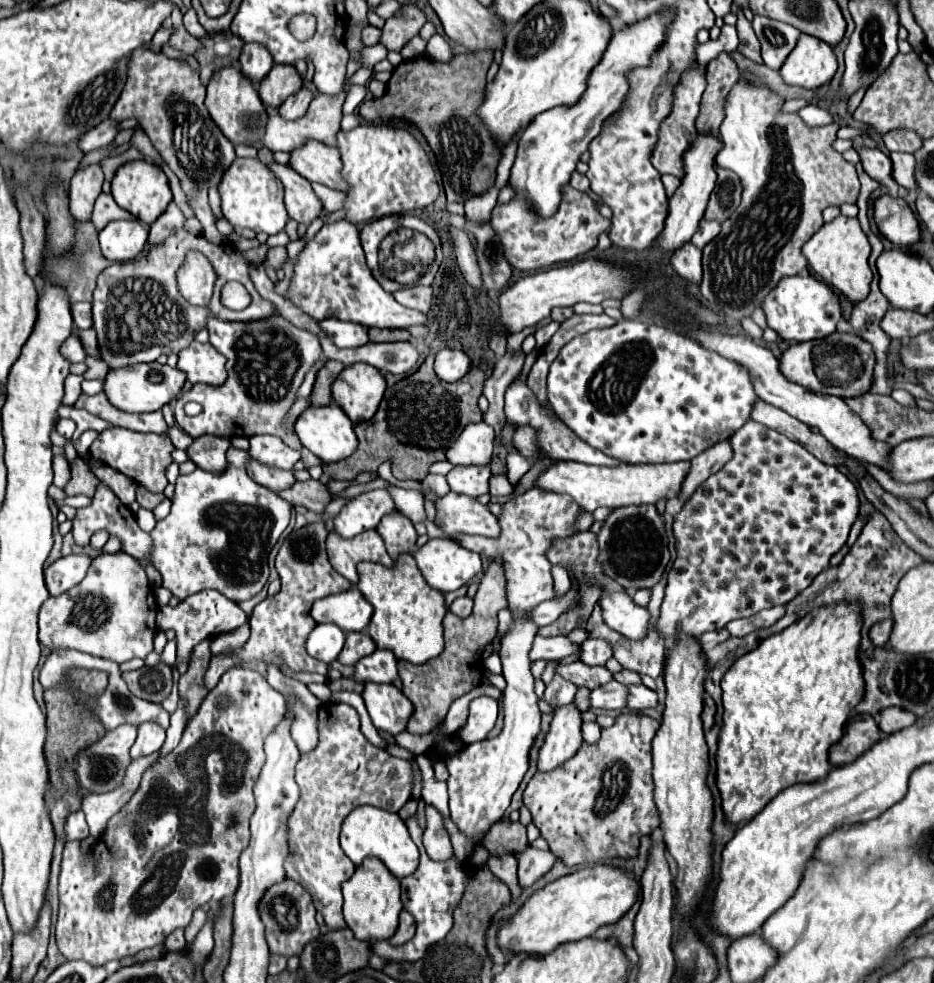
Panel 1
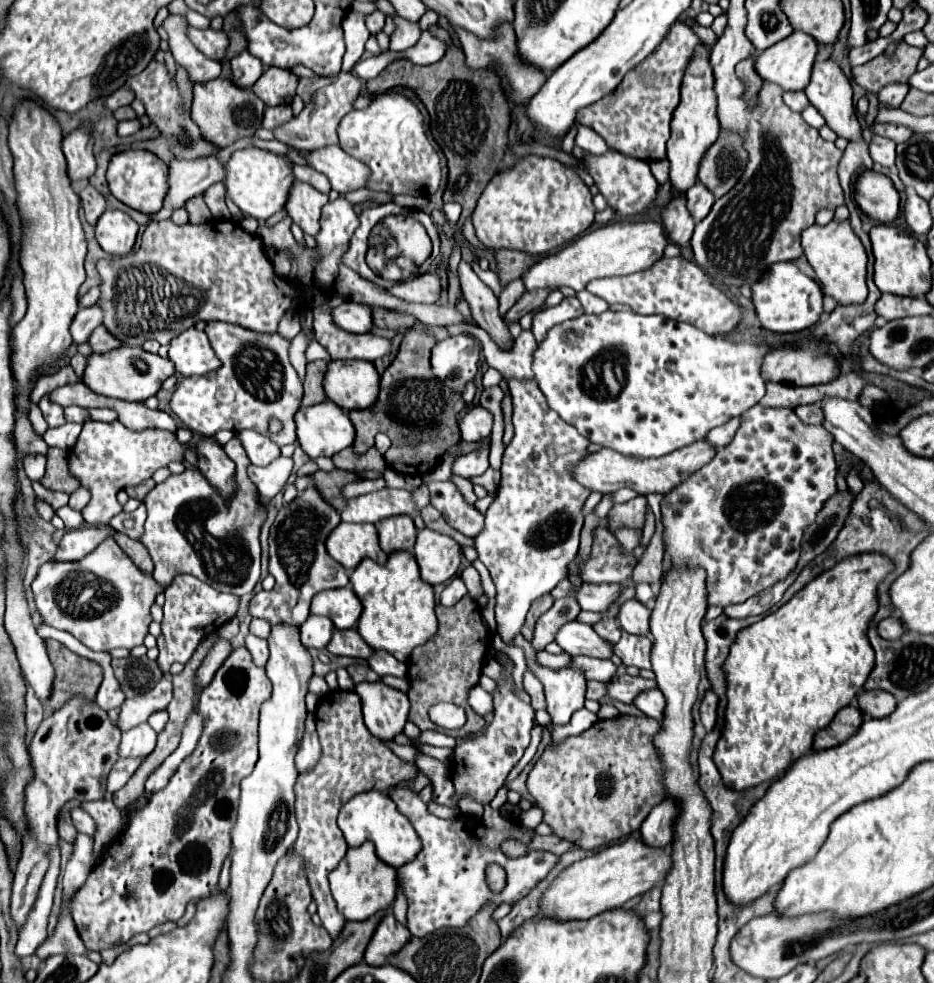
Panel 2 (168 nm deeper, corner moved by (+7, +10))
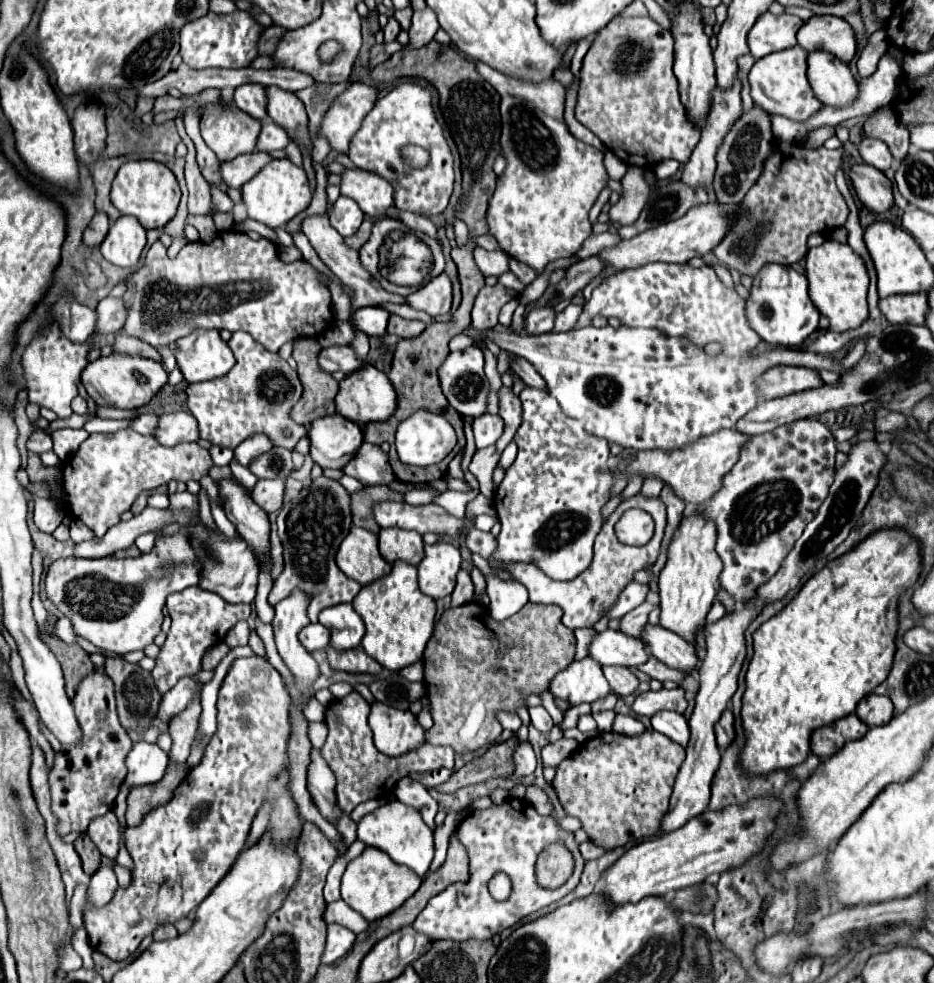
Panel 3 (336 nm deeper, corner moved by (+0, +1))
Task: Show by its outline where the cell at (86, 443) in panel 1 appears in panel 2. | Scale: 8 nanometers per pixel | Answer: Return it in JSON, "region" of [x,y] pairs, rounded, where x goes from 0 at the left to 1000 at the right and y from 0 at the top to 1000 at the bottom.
{"region":[[[67,431],[67,433],[61,433],[61,435],[52,435],[48,439],[48,450],[52,454],[61,454],[61,456],[67,456],[67,458],[76,458],[82,450],[82,444],[87,439],[87,431]]]}

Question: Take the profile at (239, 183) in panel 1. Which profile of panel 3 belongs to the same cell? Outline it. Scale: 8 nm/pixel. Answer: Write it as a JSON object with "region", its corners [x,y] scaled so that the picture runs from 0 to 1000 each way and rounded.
{"region":[[[293,162],[259,188],[259,204],[266,213],[266,221],[291,233],[306,229],[313,221],[323,217],[332,209],[332,202],[334,196],[330,190],[330,180],[325,172],[315,168],[310,162]]]}

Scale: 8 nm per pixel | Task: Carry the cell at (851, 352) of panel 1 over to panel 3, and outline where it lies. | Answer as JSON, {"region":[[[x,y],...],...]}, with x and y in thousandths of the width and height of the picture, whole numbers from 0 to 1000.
{"region":[[[831,371],[822,375],[822,379],[814,381],[812,398],[816,406],[831,406],[831,404],[842,404],[846,400],[876,396],[880,390],[882,388],[878,386],[878,381],[869,375]]]}

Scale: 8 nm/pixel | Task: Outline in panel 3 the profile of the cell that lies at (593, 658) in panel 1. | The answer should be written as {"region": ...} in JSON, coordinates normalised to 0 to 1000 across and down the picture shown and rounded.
{"region":[[[690,611],[687,615],[683,615],[681,620],[677,620],[675,624],[670,624],[664,630],[664,642],[672,648],[683,648],[687,644],[687,638],[694,634],[694,624],[700,620],[702,615],[698,611]]]}

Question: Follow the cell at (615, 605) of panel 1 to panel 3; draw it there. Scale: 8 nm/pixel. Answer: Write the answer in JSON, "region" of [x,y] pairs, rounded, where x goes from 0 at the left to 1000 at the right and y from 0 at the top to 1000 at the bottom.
{"region":[[[690,636],[685,650],[696,660],[700,668],[711,672],[711,677],[728,681],[732,685],[741,685],[747,677],[745,660],[737,656],[730,648],[724,644],[717,644],[715,640],[707,640],[707,636]]]}

